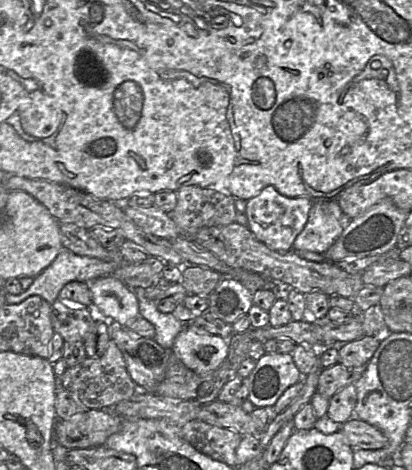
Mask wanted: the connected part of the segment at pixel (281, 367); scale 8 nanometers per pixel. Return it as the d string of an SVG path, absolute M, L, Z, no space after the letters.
M265 353L248 375L248 399L257 408L272 407L283 392L301 380L290 353Z

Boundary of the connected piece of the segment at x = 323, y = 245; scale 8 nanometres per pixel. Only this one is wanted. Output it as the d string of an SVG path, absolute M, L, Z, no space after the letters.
M336 199L316 200L312 203L307 223L296 237L292 250L324 255L351 220Z

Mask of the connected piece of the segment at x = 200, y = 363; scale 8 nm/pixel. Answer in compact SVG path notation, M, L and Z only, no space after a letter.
M185 325L175 338L171 352L187 368L203 375L215 370L224 361L228 343L219 335Z

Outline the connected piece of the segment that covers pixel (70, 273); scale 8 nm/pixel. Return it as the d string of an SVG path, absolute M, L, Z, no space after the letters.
M62 249L53 262L35 276L27 290L19 295L7 293L6 303L17 305L32 296L39 296L49 304L53 304L67 283L73 281L91 283L99 277L111 275L120 265Z

